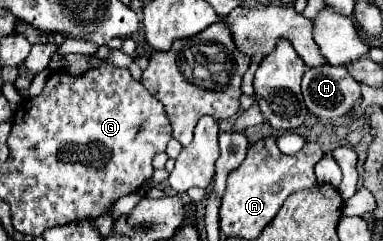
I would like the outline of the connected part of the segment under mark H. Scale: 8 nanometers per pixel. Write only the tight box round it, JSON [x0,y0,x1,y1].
[302,65,360,119]

